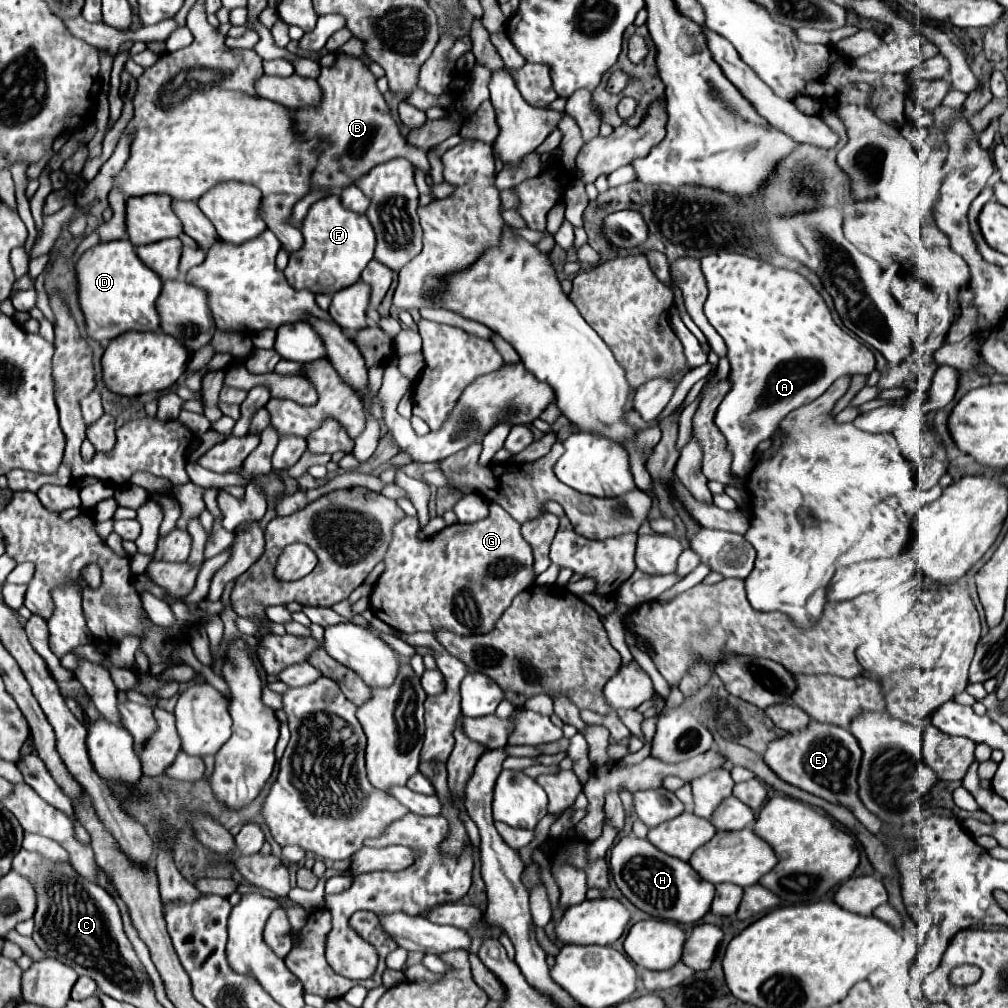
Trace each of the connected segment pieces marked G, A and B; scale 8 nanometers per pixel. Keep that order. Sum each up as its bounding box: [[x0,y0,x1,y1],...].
[[371,504,535,636],[701,252,875,476],[291,52,429,192]]

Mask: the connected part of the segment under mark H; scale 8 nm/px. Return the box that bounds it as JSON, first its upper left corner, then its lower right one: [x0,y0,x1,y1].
[611,834,715,924]

